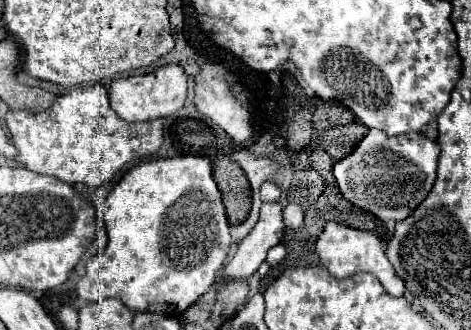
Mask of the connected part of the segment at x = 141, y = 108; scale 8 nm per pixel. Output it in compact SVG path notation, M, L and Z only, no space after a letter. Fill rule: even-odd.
M168 64L150 74L138 74L128 78L112 80L108 86L110 106L118 114L118 118L136 124L136 122L152 122L156 118L166 118L184 108L188 96L188 76L182 66Z

